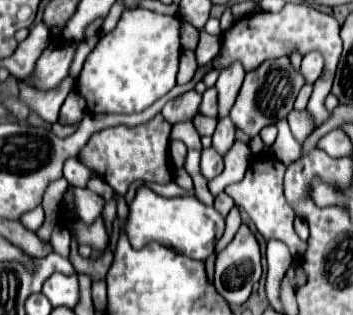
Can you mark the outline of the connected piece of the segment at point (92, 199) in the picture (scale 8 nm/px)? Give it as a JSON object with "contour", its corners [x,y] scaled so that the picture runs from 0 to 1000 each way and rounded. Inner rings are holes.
{"contour":[[[207,594],[207,657],[218,670],[218,689],[241,714],[263,714],[269,708],[269,695],[286,683],[286,663],[292,663],[286,651],[292,651],[286,619],[252,606],[246,594],[241,600]]]}

